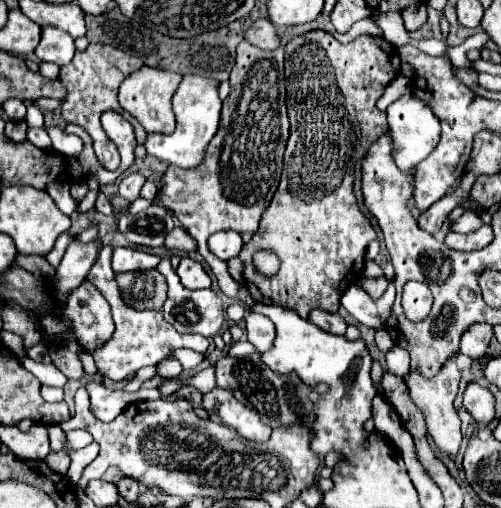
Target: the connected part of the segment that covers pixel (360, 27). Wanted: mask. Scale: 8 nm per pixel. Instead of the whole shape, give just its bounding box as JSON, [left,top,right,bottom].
[323,19,382,44]

